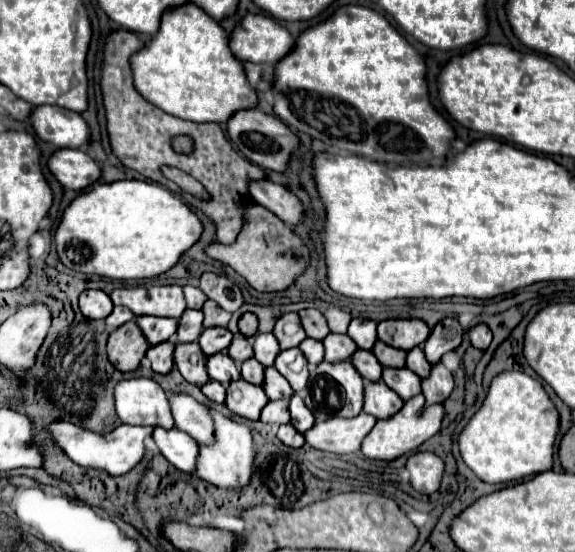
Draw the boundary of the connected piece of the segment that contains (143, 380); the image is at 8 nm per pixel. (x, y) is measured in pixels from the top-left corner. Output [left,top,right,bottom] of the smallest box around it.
[115,377,173,429]

